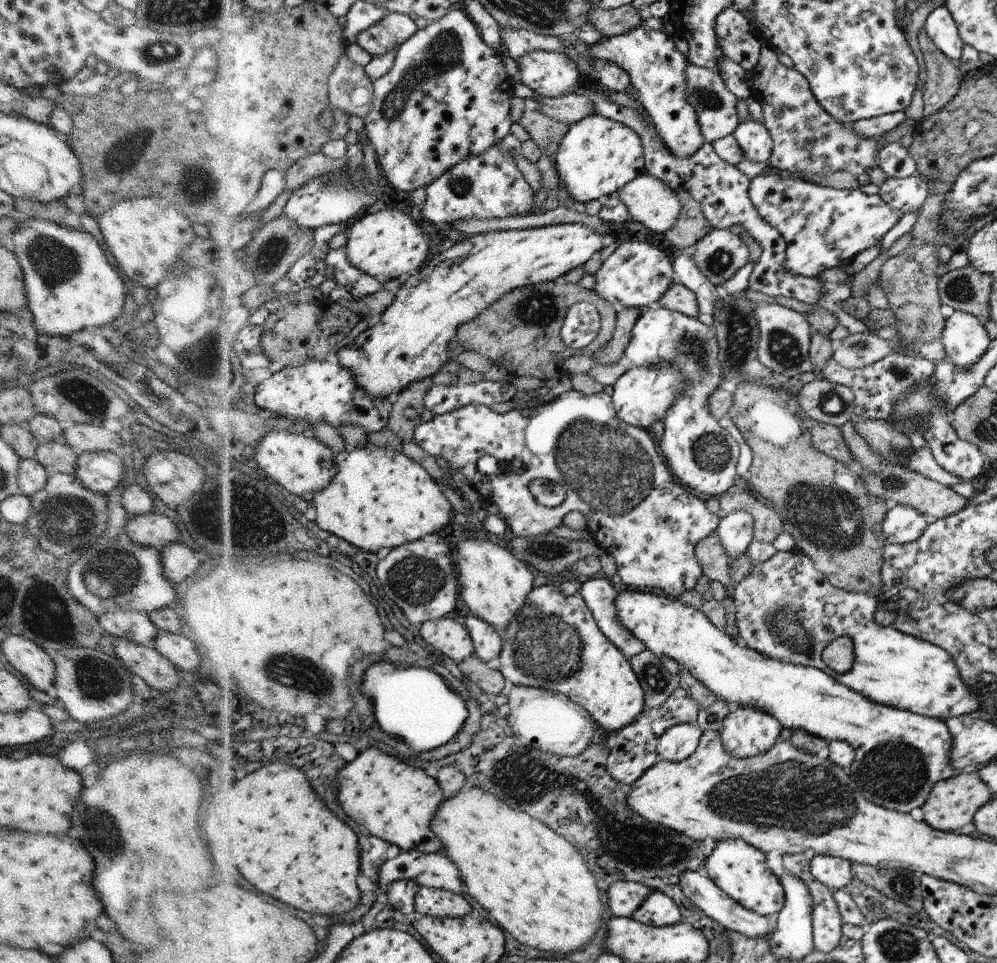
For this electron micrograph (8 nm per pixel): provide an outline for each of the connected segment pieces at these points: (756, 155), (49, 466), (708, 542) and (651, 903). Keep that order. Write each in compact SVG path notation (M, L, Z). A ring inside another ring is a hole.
M750 116L748 118L739 124L733 136L741 146L745 159L768 163L773 153L772 134L766 124L760 124L760 122L752 120Z
M54 441L40 444L35 460L47 471L49 477L56 474L73 475L79 462L74 450Z
M715 533L696 544L695 556L703 574L712 580L713 583L720 582L725 588L731 587L729 555Z
M652 891L631 918L641 924L668 927L681 923L683 914L672 898L661 891Z

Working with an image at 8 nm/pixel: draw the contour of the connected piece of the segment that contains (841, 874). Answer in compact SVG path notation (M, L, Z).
M815 855L809 866L817 881L832 892L848 887L854 877L848 860L831 855Z

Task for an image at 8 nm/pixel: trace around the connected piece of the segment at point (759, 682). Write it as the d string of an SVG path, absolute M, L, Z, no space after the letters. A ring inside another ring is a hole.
M624 590L620 592L619 596L616 596L614 605L617 609L617 615L619 616L619 622L627 630L630 630L638 640L640 640L647 650L650 650L656 657L661 658L667 656L672 658L681 669L688 670L692 676L697 680L700 680L716 697L717 699L724 700L731 708L735 705L744 705L745 707L753 707L769 713L772 717L776 717L781 722L783 728L792 730L802 729L809 734L825 739L826 741L843 741L846 742L855 751L855 765L849 769L852 780L856 782L856 788L861 790L861 794L872 801L874 805L880 805L883 808L894 810L900 813L912 813L916 809L921 809L929 799L930 794L933 792L935 785L941 781L956 777L960 772L950 765L953 764L951 760L951 751L953 750L953 736L949 732L948 726L938 717L928 717L918 715L917 713L907 712L904 709L893 708L890 705L882 705L874 703L869 700L868 697L864 697L861 693L855 692L850 689L848 685L841 684L840 681L834 680L828 673L823 672L821 669L810 667L807 665L794 665L786 663L784 661L778 661L772 657L766 657L764 654L754 651L744 644L736 644L730 636L726 636L724 632L720 632L700 610L692 608L692 606L686 606L678 599L672 599L660 592L642 592L642 590Z

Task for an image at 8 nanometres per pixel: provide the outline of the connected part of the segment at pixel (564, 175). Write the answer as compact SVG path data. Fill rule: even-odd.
M591 113L585 119L569 126L568 132L558 146L558 152L554 155L554 162L562 183L566 185L566 190L581 203L618 192L627 183L646 172L644 143L641 141L640 134L621 124L620 121L611 120L598 113Z

